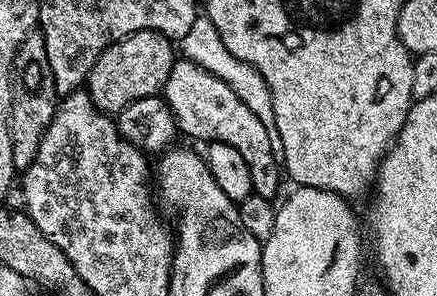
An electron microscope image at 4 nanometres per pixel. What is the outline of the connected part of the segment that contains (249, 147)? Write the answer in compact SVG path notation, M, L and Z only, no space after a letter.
M186 58L176 59L169 70L169 76L163 83L161 93L167 101L169 110L175 119L176 129L195 140L202 142L225 142L225 146L233 146L245 158L249 165L249 175L253 177L254 195L269 201L276 199L279 192L279 172L281 176L281 160L269 142L269 133L261 121L237 94L221 78L209 74L200 64Z

